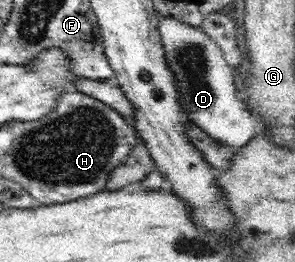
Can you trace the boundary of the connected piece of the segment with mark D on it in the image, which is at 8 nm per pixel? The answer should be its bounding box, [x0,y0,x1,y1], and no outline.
[159,16,262,155]

